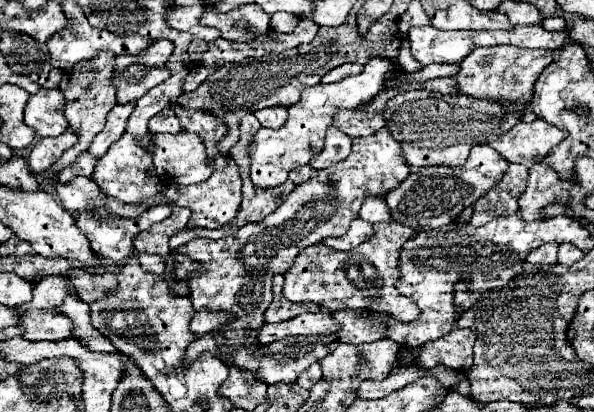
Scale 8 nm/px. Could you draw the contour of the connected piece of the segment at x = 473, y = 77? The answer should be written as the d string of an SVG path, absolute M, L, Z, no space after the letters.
M494 46L494 48L476 48L470 56L460 62L460 74L456 76L460 84L460 94L474 98L500 100L506 108L522 108L528 98L532 98L532 88L540 70L552 62L552 50L530 50L516 46Z

